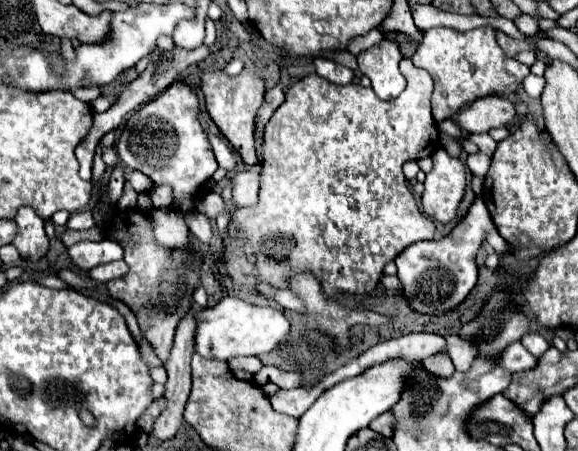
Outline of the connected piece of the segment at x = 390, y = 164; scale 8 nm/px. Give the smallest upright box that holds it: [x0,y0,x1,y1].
[225,58,439,296]

